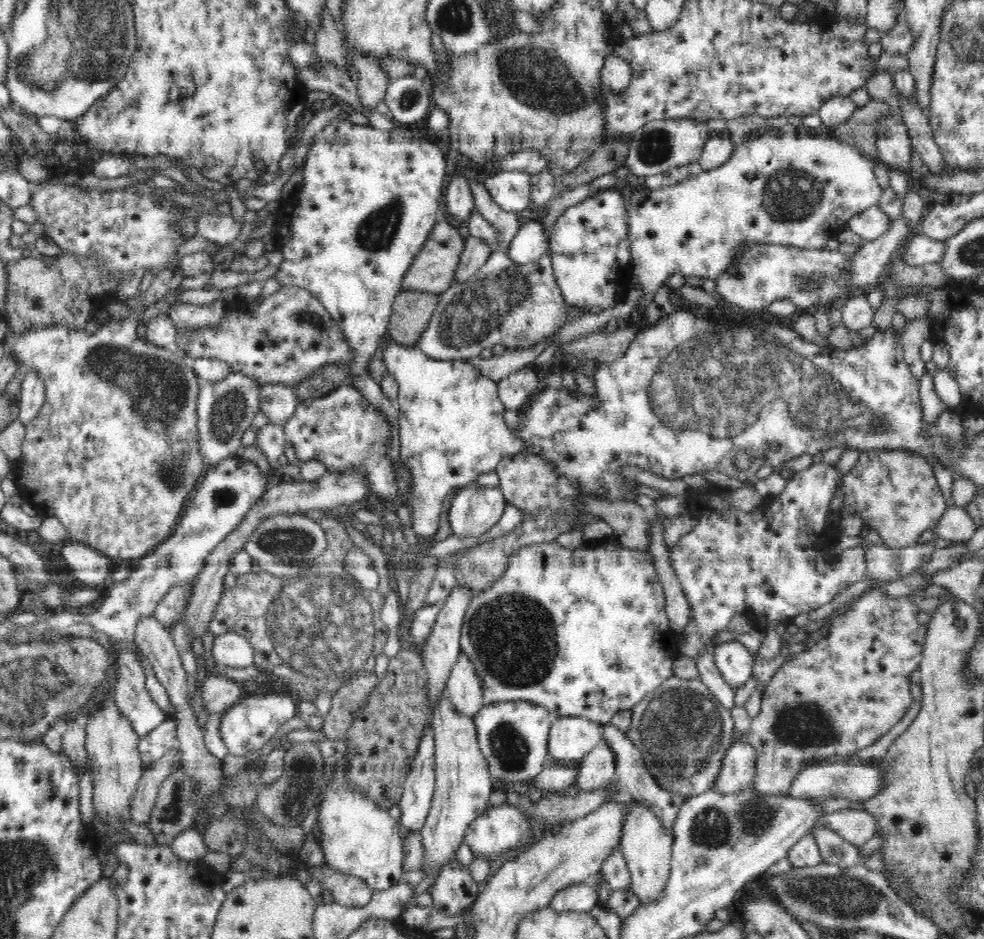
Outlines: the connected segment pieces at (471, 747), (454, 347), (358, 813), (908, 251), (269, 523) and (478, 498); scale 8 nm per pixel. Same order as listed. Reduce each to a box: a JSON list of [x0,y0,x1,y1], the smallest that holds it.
[[420,693,493,876],[416,250,569,361],[317,764,404,890],[903,230,945,266],[244,514,326,568],[448,482,506,538]]

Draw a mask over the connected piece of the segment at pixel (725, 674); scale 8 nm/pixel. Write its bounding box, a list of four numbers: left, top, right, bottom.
[715,639,755,690]

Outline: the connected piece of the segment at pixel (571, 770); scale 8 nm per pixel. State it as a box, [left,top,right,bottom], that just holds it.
[531,761,579,793]

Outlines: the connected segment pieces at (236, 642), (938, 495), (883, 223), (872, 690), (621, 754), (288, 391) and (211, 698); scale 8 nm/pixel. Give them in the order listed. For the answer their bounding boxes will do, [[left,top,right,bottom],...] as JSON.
[[213,631,255,669],[842,449,948,550],[847,205,892,242],[742,582,928,796],[602,723,684,834],[260,384,298,427],[202,674,242,715]]

